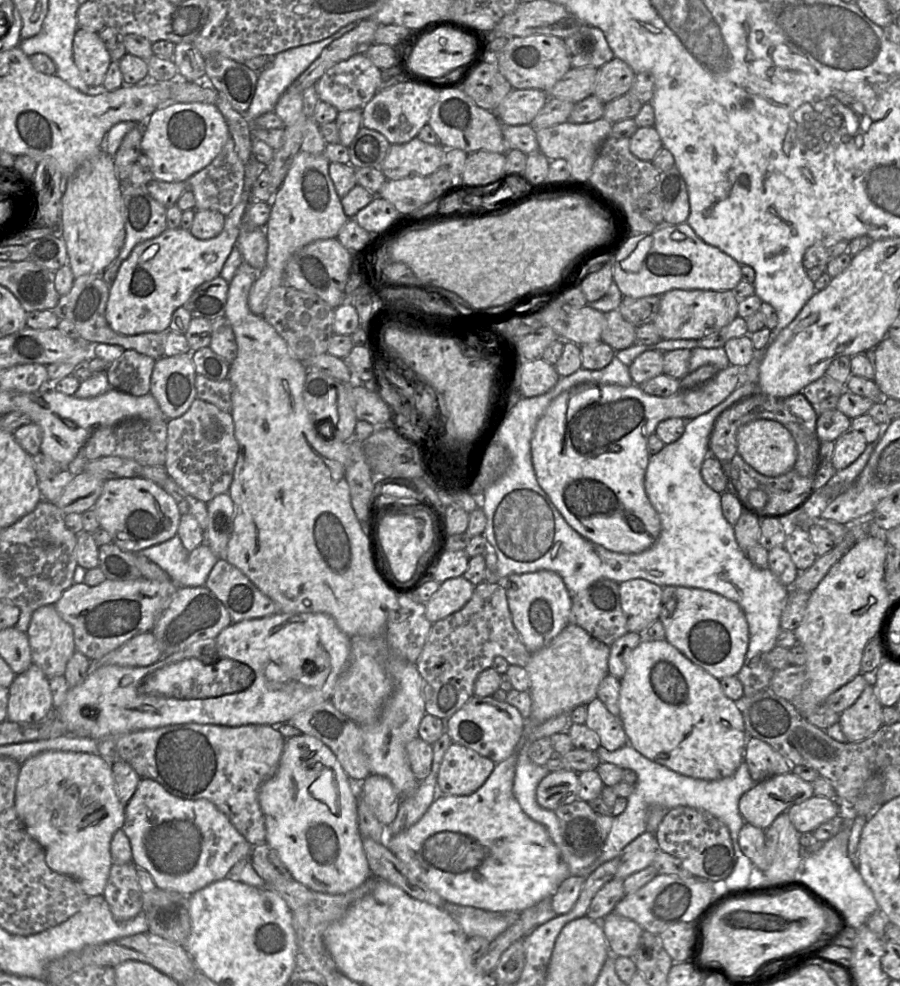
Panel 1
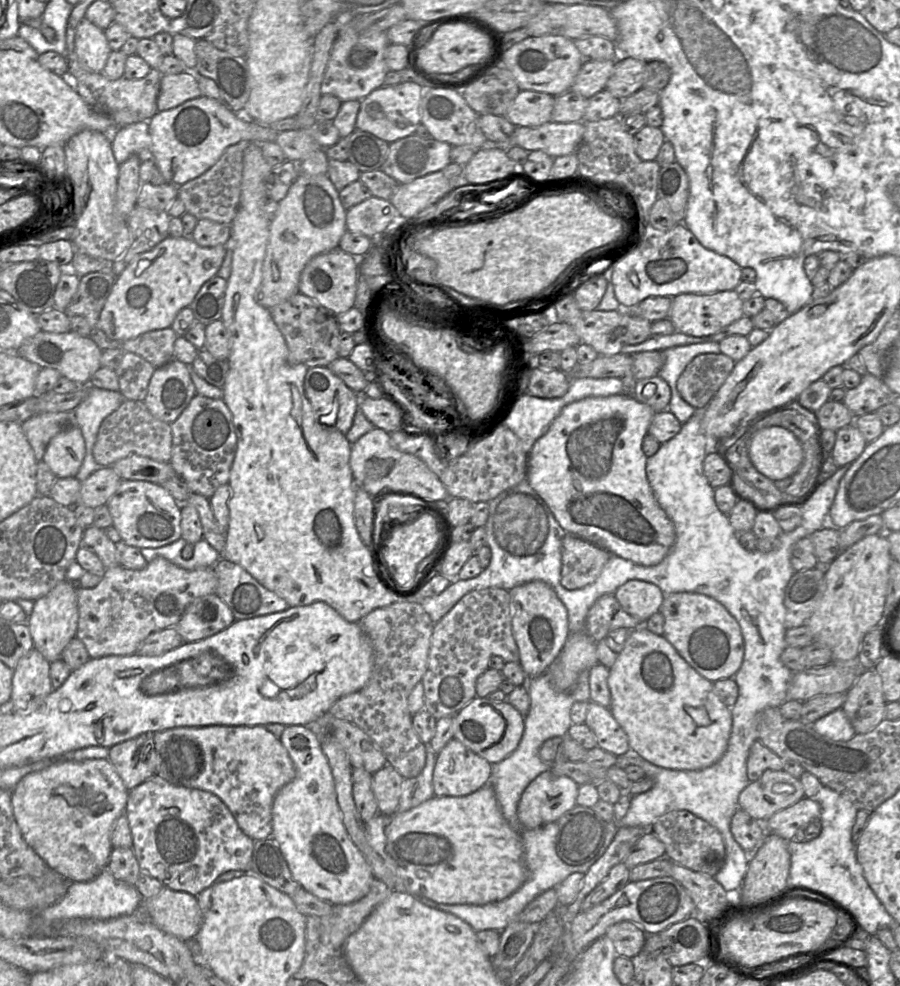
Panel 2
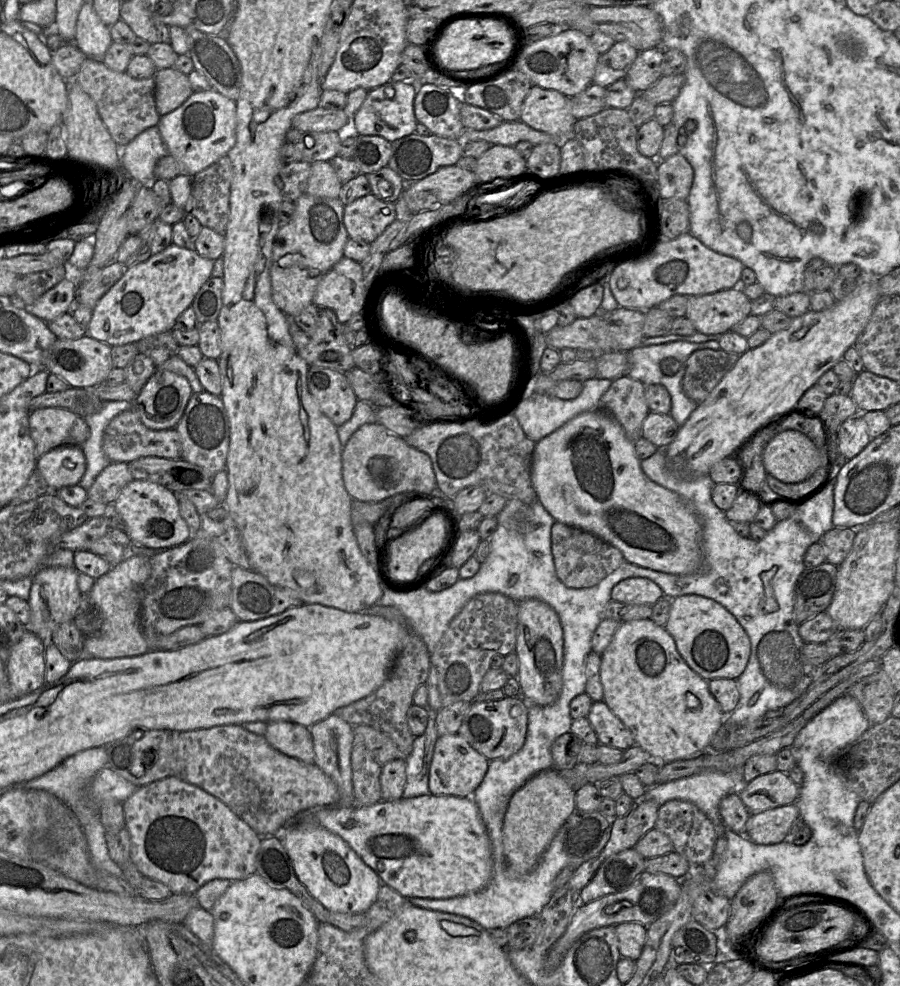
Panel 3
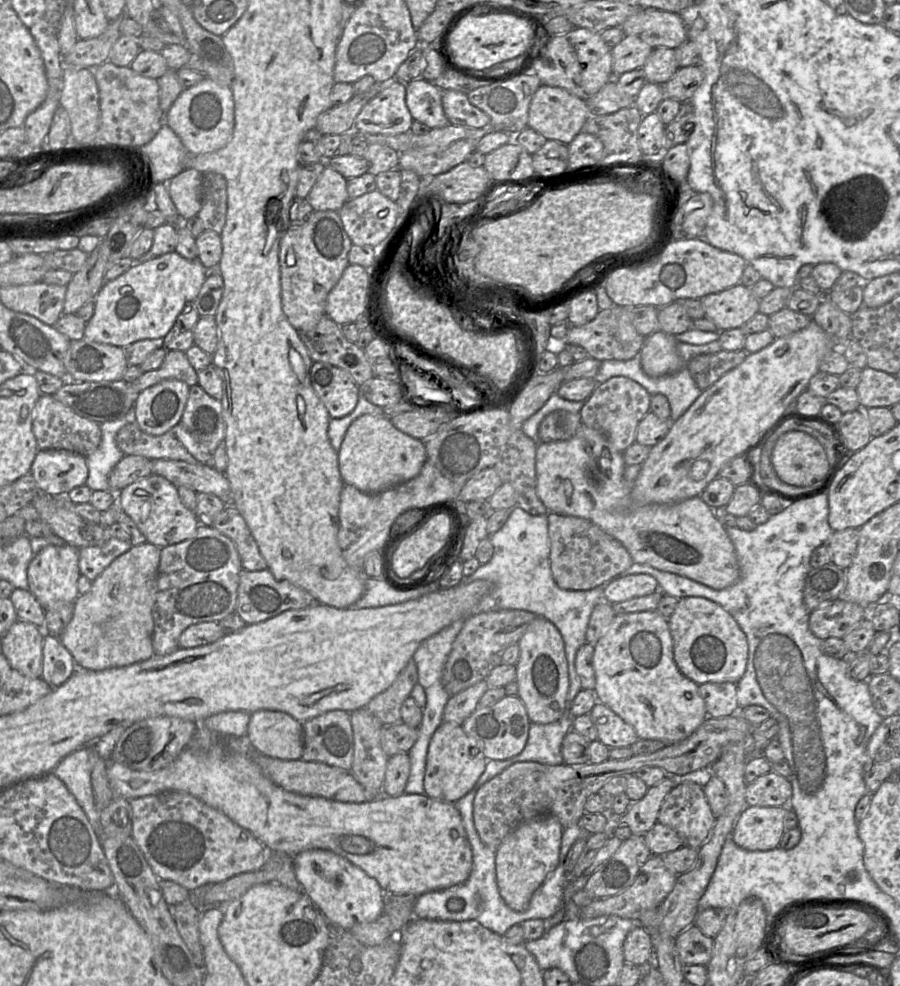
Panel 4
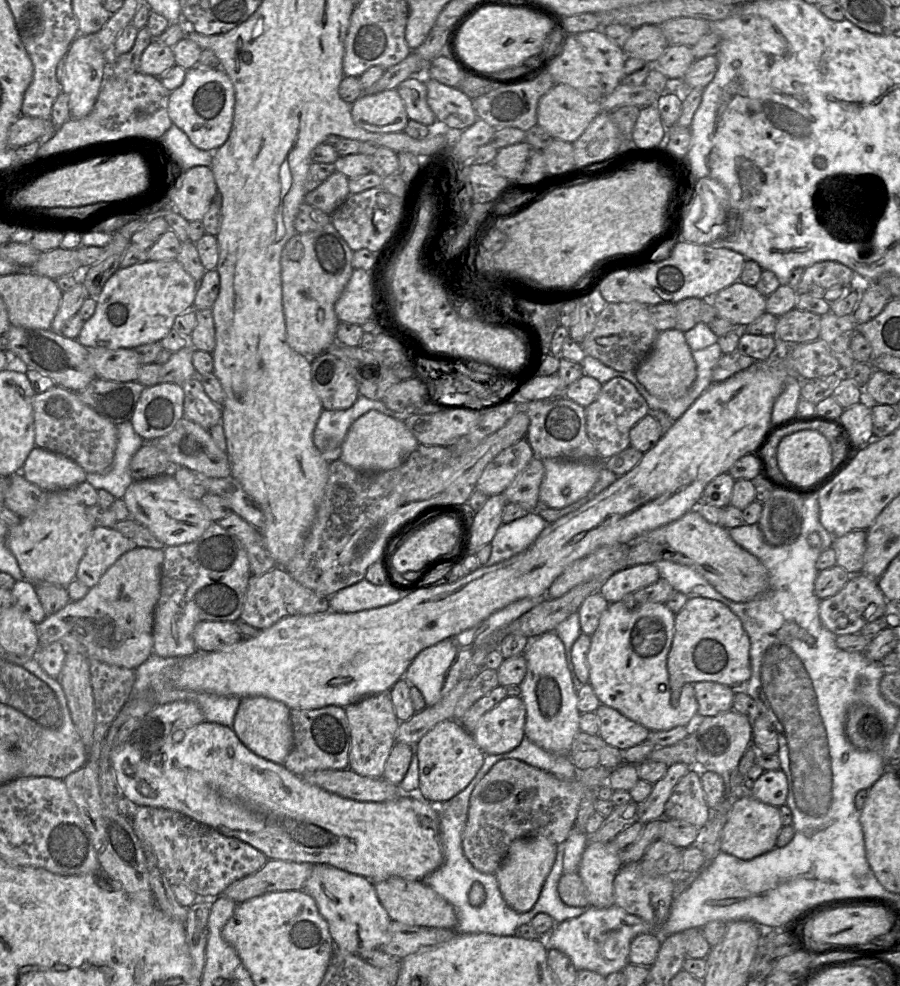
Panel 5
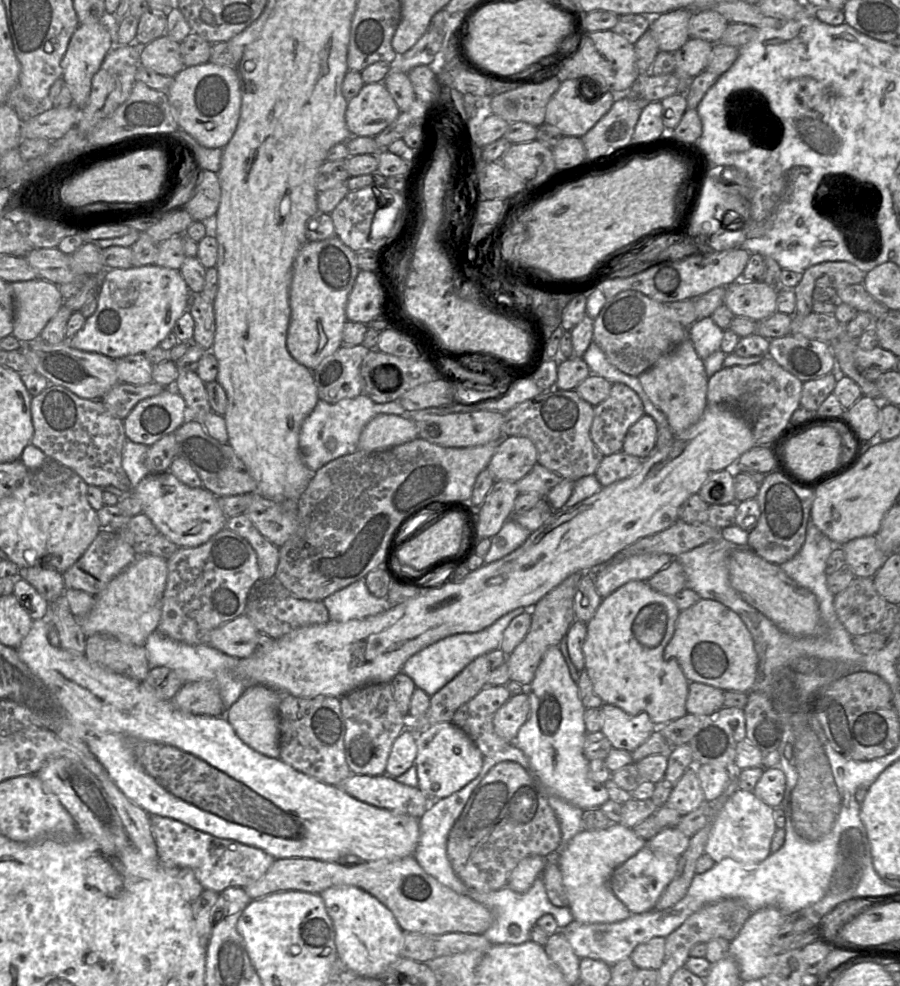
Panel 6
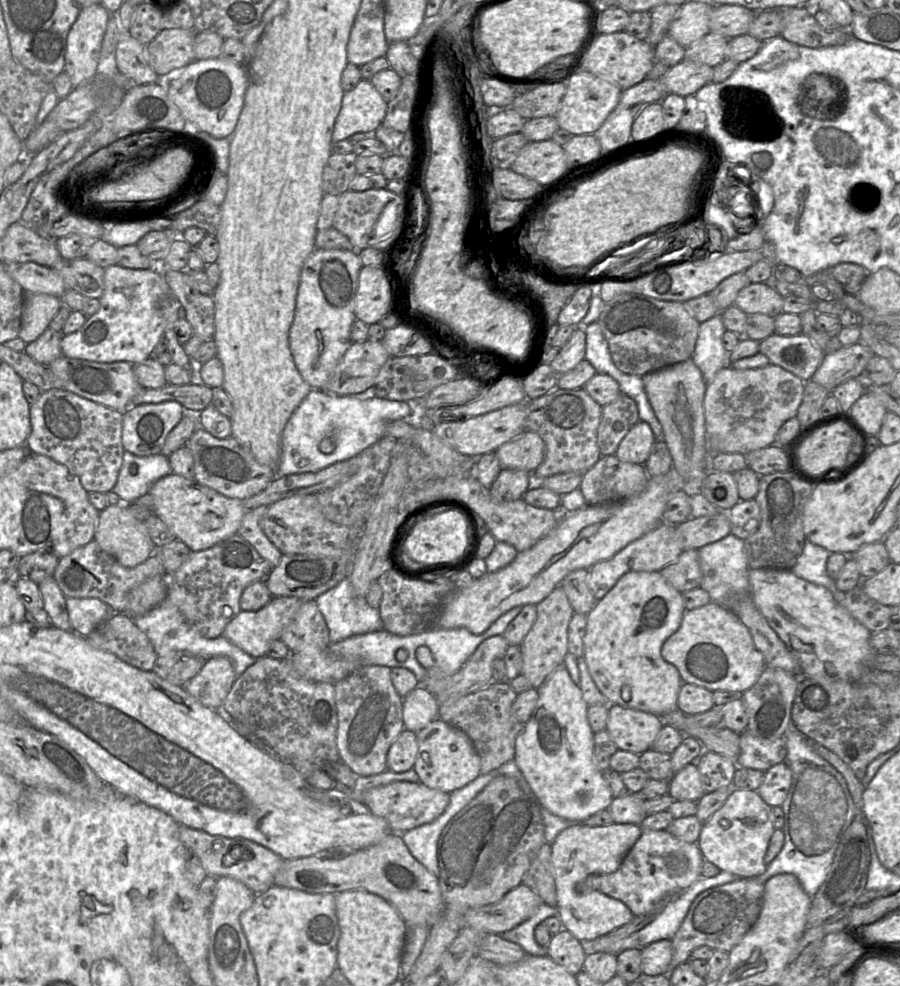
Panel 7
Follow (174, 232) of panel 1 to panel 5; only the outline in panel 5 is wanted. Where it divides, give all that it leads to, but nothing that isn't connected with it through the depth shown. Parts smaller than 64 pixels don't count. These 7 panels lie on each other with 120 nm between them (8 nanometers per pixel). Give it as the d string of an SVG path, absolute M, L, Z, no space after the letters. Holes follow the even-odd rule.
M176 260L146 261L126 268L119 268L105 283L94 314L85 321L77 341L85 347L104 347L115 350L161 341L169 334L175 318L186 310L194 311L198 283Z

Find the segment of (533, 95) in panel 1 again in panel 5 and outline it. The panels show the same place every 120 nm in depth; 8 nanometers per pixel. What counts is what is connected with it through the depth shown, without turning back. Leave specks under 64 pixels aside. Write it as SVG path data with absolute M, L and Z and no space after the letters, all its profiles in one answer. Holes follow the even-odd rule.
M555 84L539 99L537 124L554 139L573 143L600 112L599 100L589 100L567 84Z

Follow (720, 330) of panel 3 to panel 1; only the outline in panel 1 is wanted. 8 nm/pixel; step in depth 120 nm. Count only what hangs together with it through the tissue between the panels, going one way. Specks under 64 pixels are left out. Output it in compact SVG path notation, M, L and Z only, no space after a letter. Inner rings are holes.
M674 289L661 296L653 323L664 340L700 340L731 323L738 316L738 302L733 290Z

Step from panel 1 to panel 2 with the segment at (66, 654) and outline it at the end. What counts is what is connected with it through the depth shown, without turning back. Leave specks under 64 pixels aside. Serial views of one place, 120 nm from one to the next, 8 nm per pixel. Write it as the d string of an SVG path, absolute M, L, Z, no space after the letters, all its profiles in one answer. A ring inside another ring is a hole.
M65 579L54 586L46 595L34 601L33 611L27 625L33 640L33 646L48 662L61 659L62 652L71 639L76 637L78 625L78 607L76 595L77 583Z

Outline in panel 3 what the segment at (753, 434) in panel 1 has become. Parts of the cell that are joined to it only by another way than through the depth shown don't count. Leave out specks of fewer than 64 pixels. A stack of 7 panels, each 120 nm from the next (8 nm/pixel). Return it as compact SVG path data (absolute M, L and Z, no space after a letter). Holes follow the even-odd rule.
M800 431L772 432L757 450L766 473L783 483L800 483L821 465L821 453Z

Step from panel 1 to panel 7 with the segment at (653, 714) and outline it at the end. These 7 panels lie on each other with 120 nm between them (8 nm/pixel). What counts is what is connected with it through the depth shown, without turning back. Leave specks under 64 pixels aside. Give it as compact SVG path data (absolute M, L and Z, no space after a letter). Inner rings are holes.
M627 572L595 603L586 615L583 657L594 683L606 697L607 705L620 705L659 717L678 709L677 700L683 681L678 669L662 658L661 648L679 629L685 611L683 593L671 586L660 572Z

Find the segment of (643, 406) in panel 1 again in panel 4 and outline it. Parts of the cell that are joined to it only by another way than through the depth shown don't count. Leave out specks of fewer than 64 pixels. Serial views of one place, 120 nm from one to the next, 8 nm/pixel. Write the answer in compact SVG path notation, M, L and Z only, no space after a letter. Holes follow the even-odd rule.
M582 424L576 435L563 441L539 442L535 456L536 494L548 513L586 519L618 540L634 563L678 574L714 590L733 585L740 577L735 547L715 511L700 496L672 504L636 504L631 498L631 484L624 480L625 462L622 452L598 431Z

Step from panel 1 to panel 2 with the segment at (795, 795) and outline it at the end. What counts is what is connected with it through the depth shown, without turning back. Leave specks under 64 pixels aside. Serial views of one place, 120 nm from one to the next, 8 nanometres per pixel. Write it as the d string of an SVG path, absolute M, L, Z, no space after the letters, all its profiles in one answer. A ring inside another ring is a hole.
M766 770L762 776L750 782L740 793L739 808L744 810L752 818L764 823L778 811L785 809L805 797L805 790L798 778L795 778L784 770Z

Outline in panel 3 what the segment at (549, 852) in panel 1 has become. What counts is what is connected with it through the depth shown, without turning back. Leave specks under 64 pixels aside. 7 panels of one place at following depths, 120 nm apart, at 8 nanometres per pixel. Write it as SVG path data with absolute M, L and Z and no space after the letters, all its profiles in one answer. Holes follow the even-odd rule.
M422 795L395 801L381 800L373 805L351 808L339 805L314 807L297 814L286 825L297 823L300 817L314 820L319 826L341 837L362 861L385 884L406 899L448 899L484 889L492 878L491 843L478 806L472 797Z

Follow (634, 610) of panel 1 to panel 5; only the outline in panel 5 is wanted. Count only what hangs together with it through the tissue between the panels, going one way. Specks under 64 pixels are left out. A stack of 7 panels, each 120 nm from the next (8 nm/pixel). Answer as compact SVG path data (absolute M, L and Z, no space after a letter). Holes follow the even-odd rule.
M654 564L628 566L614 573L602 585L599 593L609 602L625 600L632 593L645 588L660 579L660 573Z

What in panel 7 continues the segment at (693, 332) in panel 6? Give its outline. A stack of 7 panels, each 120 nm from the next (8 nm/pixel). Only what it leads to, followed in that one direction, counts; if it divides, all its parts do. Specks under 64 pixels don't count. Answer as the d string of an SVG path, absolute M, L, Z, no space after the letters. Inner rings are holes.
M717 313L709 320L700 323L691 359L700 369L706 385L714 379L719 370L731 367L729 353L722 344L725 331L721 313Z

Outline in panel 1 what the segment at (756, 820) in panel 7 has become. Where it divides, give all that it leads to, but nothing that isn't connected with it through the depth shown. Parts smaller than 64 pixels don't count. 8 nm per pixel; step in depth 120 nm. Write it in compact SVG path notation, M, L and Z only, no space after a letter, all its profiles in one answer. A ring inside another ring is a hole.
M813 795L800 804L791 806L787 811L790 821L800 832L813 832L821 824L841 813L837 799Z

